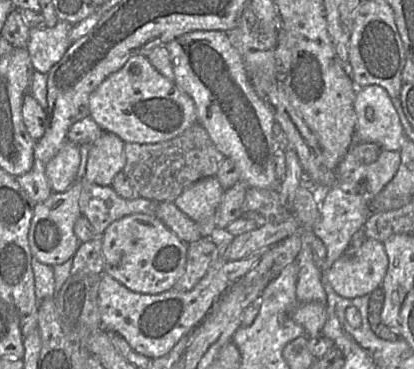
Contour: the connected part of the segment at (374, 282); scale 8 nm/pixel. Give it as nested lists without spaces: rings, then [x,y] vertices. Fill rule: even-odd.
[[[366,238],[355,254],[343,253],[326,272],[326,281],[341,297],[370,295],[380,287],[388,268],[383,243]]]

